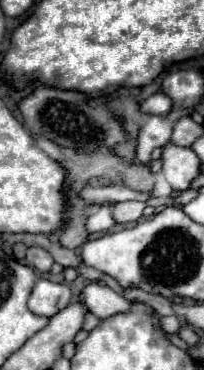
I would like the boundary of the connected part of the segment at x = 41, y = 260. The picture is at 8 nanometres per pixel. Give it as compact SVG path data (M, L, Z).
M29 248L25 260L27 260L29 266L37 268L37 270L43 272L43 274L49 272L51 266L53 266L53 256L51 256L47 250L43 250L43 248Z

